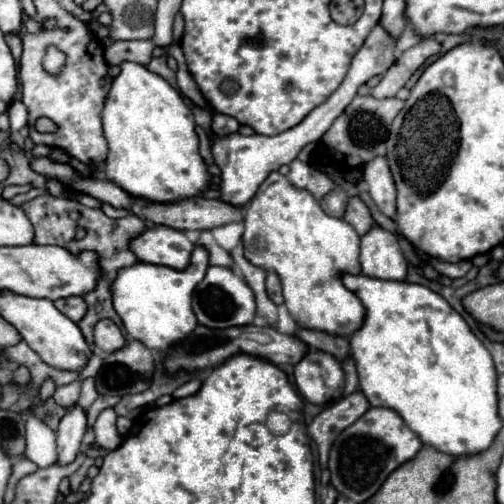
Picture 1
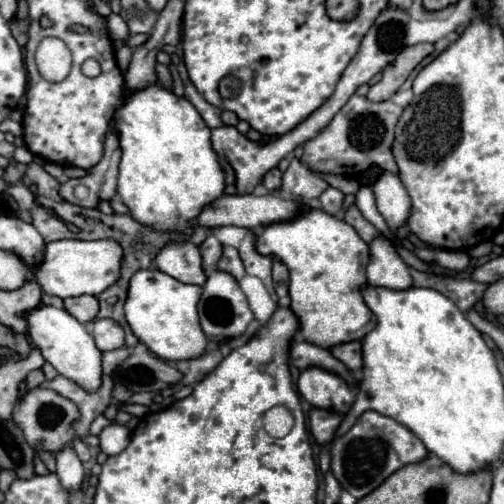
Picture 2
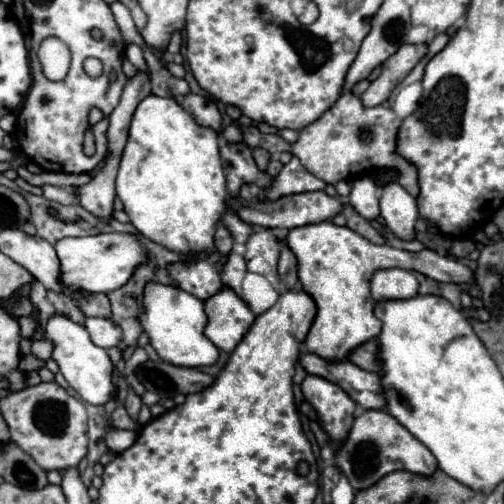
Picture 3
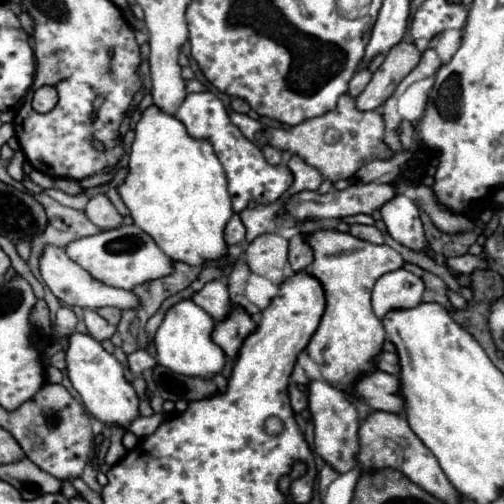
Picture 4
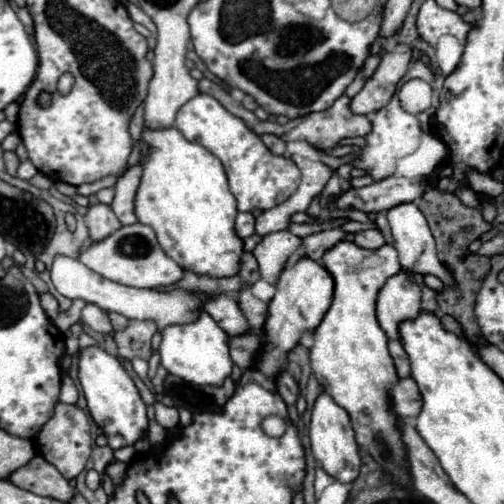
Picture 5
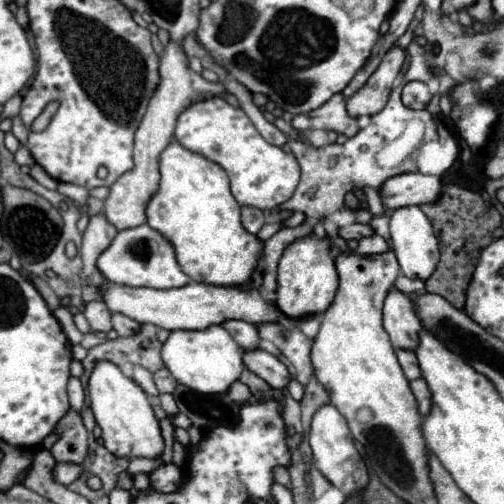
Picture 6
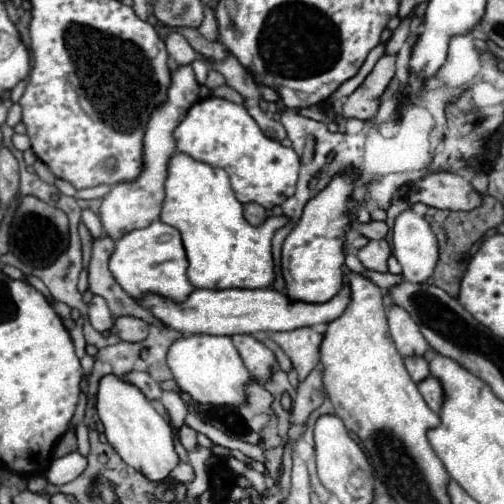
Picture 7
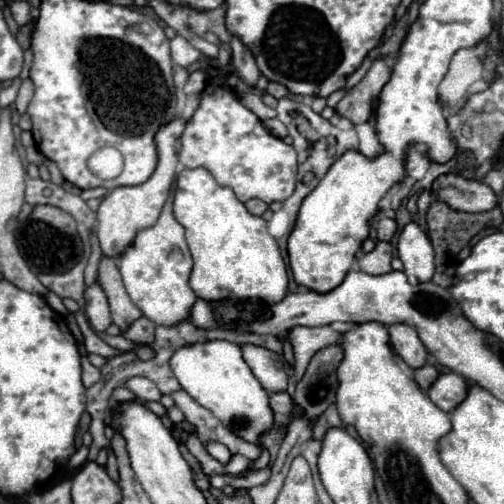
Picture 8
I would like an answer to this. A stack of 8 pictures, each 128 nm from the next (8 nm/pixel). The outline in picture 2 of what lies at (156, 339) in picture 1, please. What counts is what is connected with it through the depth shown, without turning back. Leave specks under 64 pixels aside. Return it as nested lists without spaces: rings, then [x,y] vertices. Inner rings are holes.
[[[210,234],[210,236],[202,242],[200,252],[202,252],[204,266],[212,266],[212,264],[216,264],[216,262],[220,260],[220,256],[222,256],[222,244],[220,244],[220,240],[218,240],[216,236]],[[140,270],[132,276],[128,300],[124,304],[126,320],[134,336],[146,344],[162,360],[192,360],[206,352],[208,338],[200,328],[196,306],[200,300],[200,286],[182,284],[160,270]]]

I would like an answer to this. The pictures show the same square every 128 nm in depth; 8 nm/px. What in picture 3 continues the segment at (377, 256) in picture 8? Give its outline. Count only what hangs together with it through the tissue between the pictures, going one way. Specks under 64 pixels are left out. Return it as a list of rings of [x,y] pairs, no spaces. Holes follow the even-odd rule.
[[[350,212],[348,214],[348,224],[346,224],[350,230],[358,232],[360,236],[364,236],[366,240],[370,240],[372,244],[384,244],[384,238],[370,226],[370,222],[366,218],[362,218],[360,214],[356,212]]]

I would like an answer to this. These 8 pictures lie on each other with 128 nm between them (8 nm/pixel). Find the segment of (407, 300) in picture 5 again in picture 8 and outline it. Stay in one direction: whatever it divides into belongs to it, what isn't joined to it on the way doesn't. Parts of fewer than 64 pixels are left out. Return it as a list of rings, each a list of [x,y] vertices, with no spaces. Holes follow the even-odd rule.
[[[394,324],[388,328],[390,334],[390,344],[394,352],[412,368],[422,368],[426,364],[426,348],[418,338],[418,332],[410,328],[408,324]]]

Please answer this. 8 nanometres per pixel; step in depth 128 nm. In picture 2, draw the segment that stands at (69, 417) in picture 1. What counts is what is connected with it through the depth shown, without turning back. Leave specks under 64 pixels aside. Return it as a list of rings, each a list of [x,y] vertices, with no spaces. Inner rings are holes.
[[[64,446],[56,454],[56,474],[58,474],[64,490],[74,492],[74,490],[82,488],[84,468],[82,468],[82,462],[78,460],[76,452],[72,450],[72,446]]]

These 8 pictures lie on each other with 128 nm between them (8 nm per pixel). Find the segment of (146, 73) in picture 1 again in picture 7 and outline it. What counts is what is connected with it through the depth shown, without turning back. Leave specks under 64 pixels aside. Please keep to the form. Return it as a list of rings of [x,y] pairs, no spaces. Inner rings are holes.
[[[182,152],[170,158],[166,178],[166,200],[160,220],[182,232],[188,254],[188,280],[194,288],[270,288],[272,272],[272,234],[288,220],[266,218],[260,226],[250,226],[242,216],[242,204],[236,200],[230,178],[222,168],[212,168]]]

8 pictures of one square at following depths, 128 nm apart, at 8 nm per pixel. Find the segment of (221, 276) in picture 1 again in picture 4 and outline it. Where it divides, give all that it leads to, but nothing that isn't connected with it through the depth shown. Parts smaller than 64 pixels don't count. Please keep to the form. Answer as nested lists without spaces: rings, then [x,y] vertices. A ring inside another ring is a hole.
[[[236,306],[226,320],[222,320],[214,326],[212,338],[224,350],[224,354],[234,360],[238,356],[238,350],[242,348],[246,336],[254,328],[256,328],[256,324],[252,322],[252,318],[242,308]]]

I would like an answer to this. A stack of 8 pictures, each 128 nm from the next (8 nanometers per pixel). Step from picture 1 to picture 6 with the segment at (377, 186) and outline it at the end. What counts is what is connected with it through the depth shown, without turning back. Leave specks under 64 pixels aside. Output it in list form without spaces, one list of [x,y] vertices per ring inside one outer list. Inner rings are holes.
[[[406,206],[394,210],[390,218],[390,236],[392,236],[392,250],[400,262],[404,276],[428,280],[438,264],[440,252],[438,252],[438,238],[434,236],[432,224],[424,216],[424,212],[418,206]]]

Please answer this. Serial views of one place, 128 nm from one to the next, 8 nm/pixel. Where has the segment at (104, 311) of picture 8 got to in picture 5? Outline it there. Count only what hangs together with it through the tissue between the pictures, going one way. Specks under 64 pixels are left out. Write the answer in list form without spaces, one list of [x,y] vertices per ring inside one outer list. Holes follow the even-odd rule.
[[[86,304],[80,320],[82,320],[82,324],[90,326],[92,330],[96,330],[100,334],[112,334],[112,324],[108,320],[108,314],[96,304]]]

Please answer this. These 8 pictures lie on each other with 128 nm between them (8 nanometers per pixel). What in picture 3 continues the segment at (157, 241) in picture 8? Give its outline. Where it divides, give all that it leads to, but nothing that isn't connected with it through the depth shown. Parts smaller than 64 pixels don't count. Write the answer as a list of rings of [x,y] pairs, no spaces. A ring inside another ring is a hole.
[[[96,234],[84,238],[62,238],[56,242],[56,252],[62,262],[62,280],[68,284],[70,290],[88,290],[88,292],[112,292],[122,288],[132,272],[144,264],[144,244],[136,234]]]

